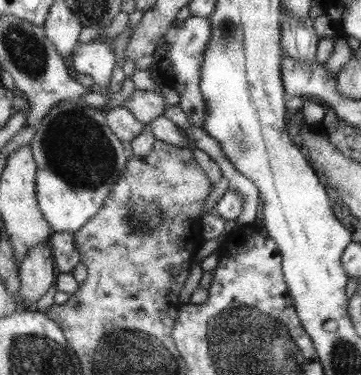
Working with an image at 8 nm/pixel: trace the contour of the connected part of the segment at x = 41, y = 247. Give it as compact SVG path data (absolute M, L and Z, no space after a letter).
M47 241L35 244L25 259L18 263L20 277L17 295L28 303L28 309L34 309L35 301L44 295L53 283L52 251Z

